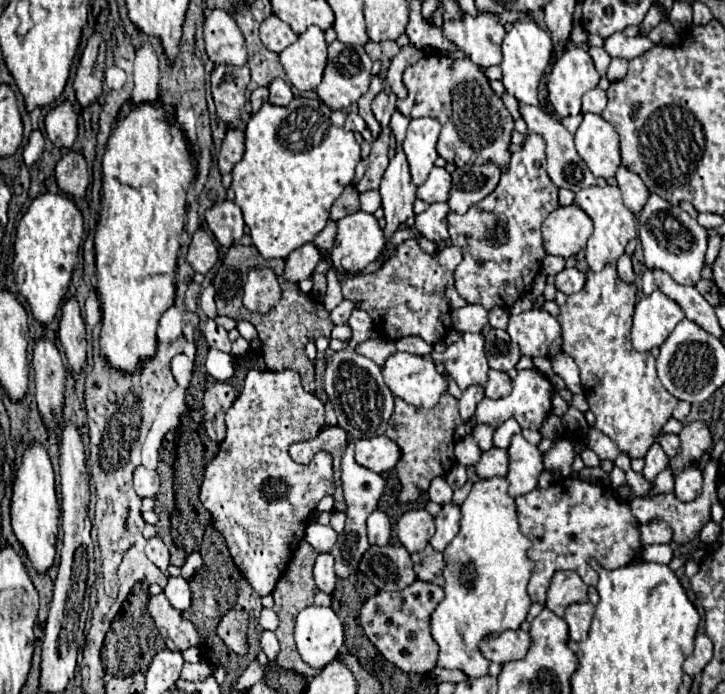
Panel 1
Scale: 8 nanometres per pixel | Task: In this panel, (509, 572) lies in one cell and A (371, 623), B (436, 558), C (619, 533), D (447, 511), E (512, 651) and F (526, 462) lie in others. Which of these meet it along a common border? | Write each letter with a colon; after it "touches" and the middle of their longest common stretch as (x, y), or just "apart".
A: touches (430, 626)
B: touches (443, 569)
C: touches (526, 550)
D: touches (458, 530)
E: touches (492, 634)
F: touches (508, 488)

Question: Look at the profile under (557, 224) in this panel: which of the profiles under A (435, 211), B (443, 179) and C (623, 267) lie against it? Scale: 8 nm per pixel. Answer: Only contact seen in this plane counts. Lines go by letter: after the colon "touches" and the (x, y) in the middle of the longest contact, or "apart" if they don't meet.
A: apart
B: apart
C: apart

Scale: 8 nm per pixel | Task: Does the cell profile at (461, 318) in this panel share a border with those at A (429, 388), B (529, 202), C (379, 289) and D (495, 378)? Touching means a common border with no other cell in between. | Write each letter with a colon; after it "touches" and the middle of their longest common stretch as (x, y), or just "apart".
A: apart
B: touches (479, 304)
C: touches (451, 318)
D: apart

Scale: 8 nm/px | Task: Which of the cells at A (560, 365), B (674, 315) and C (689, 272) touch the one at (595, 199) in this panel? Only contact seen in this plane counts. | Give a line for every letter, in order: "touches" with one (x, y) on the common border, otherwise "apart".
A: apart
B: apart
C: touches (637, 226)

